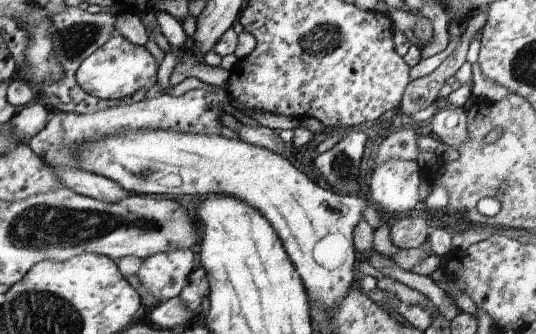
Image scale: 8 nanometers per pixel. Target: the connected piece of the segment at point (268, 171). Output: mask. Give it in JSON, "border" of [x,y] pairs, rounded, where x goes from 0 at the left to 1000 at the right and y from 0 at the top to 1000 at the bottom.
{"border":[[[259,386],[259,392],[233,392],[233,398],[215,398],[215,404],[196,404],[192,416],[181,416],[181,422],[170,422],[170,428],[155,428],[151,440],[140,440],[140,476],[147,476],[147,500],[162,515],[177,518],[198,530],[200,536],[213,539],[215,548],[222,548],[229,563],[235,563],[243,581],[263,584],[431,584],[431,590],[442,590],[451,596],[457,608],[466,608],[468,620],[481,623],[485,635],[513,683],[513,692],[521,701],[521,716],[534,737],[535,763],[549,784],[549,796],[556,802],[558,823],[565,832],[565,847],[571,847],[573,871],[578,871],[580,907],[591,907],[595,919],[610,925],[610,937],[618,943],[621,919],[632,919],[632,907],[644,895],[644,871],[655,865],[655,847],[659,847],[659,829],[662,829],[662,805],[659,805],[659,787],[662,787],[662,734],[659,734],[659,692],[662,692],[670,674],[670,665],[677,656],[677,626],[687,617],[683,596],[672,587],[640,590],[629,584],[625,575],[595,560],[591,548],[586,548],[573,530],[571,521],[550,503],[539,479],[521,464],[519,455],[502,452],[493,440],[479,440],[476,431],[461,428],[448,416],[424,416],[414,404],[364,404],[364,398],[332,395],[332,392],[304,392],[304,386]]]}

